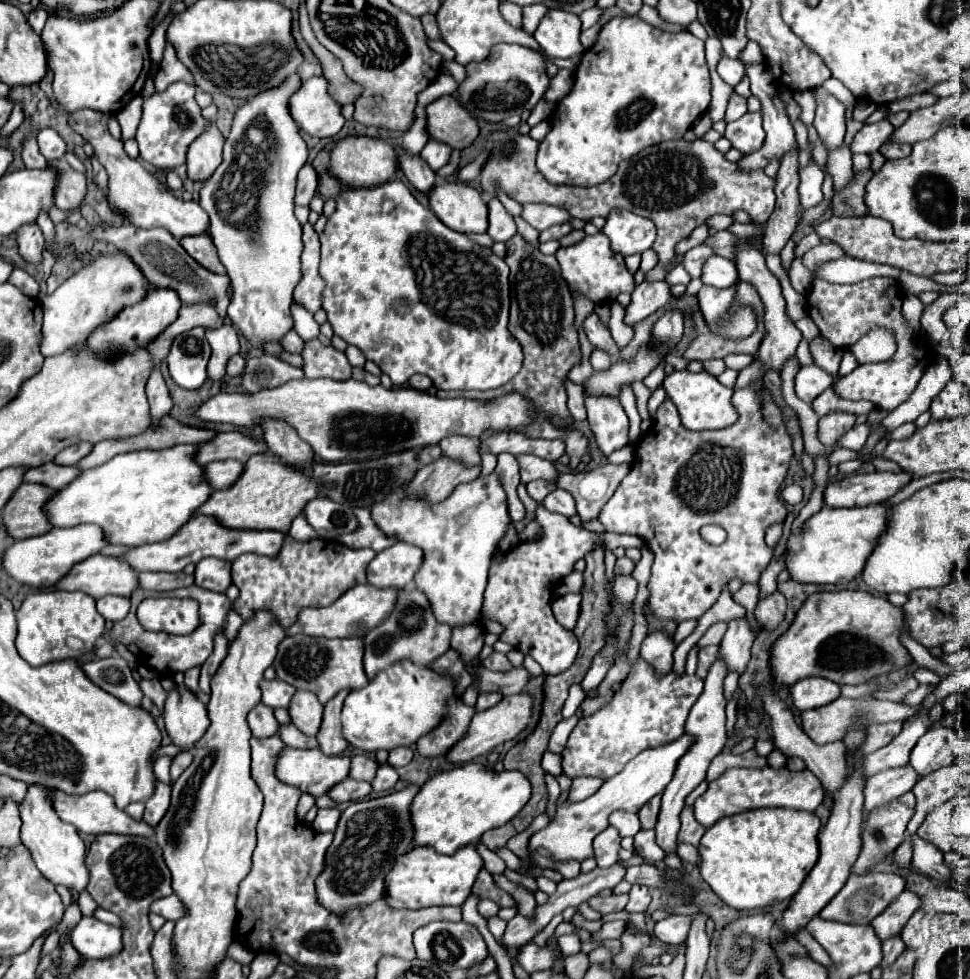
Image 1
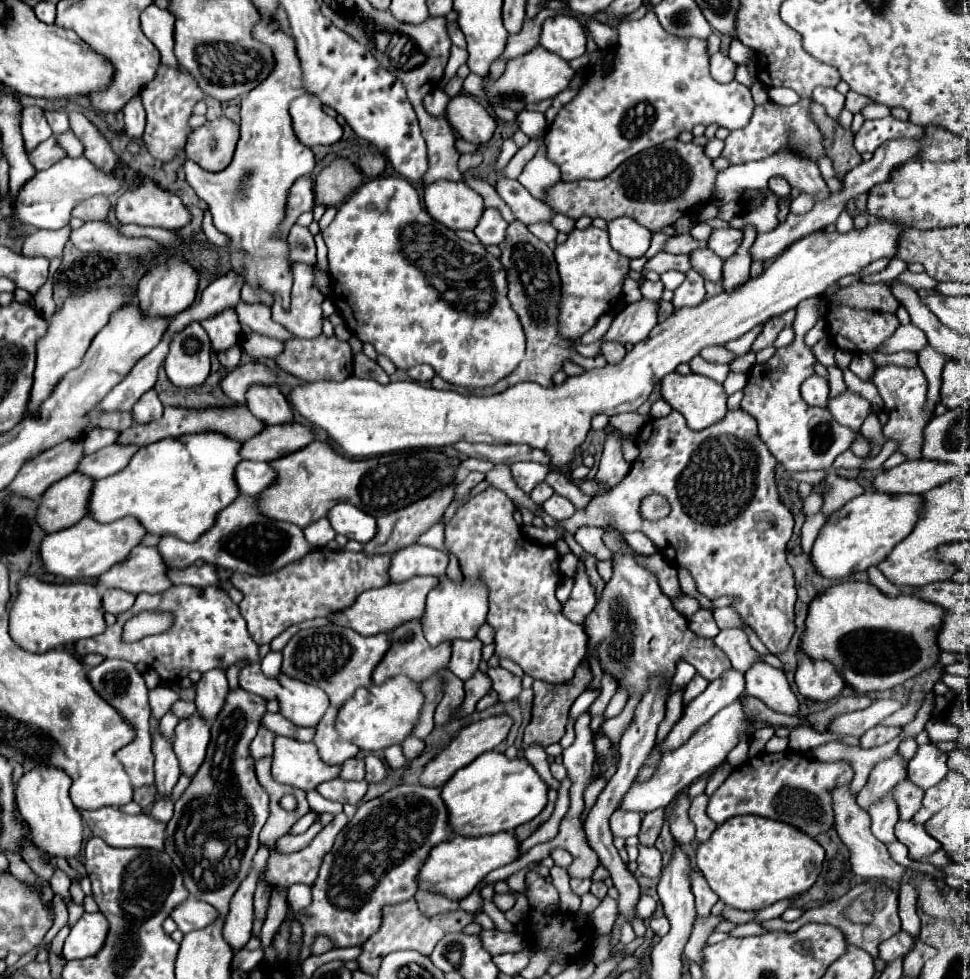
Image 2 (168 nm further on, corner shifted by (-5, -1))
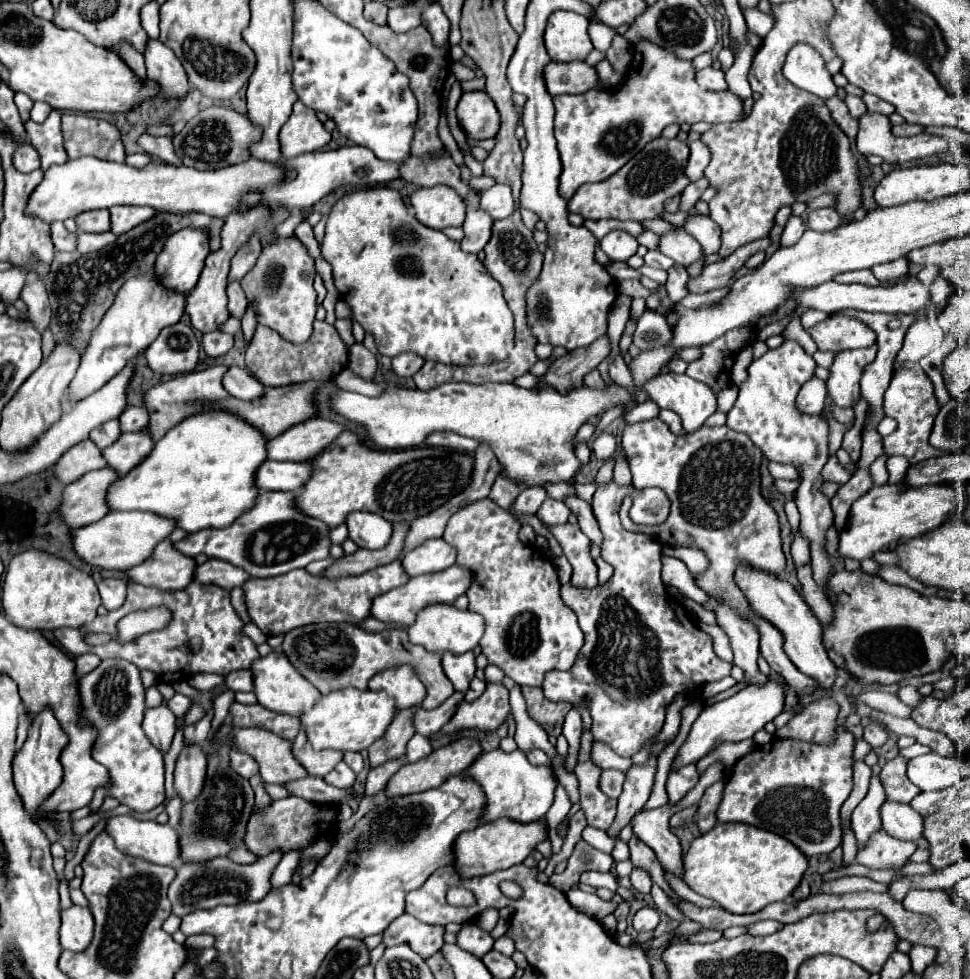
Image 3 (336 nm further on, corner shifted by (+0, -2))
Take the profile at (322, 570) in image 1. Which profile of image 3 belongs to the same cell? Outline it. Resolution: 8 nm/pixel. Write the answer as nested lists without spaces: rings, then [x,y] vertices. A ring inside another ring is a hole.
[[[394,560],[386,566],[378,566],[360,576],[340,578],[338,582],[330,582],[322,576],[310,576],[306,570],[294,570],[284,576],[274,578],[250,578],[244,584],[248,614],[252,622],[266,634],[286,634],[294,628],[312,624],[312,622],[350,622],[360,624],[370,618],[370,604],[374,596],[380,596],[396,586],[402,586],[410,580],[406,572],[402,572],[402,562]]]

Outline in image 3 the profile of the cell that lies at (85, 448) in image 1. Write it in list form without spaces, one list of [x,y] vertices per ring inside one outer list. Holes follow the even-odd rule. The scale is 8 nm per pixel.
[[[114,418],[114,420],[108,420],[106,424],[104,424],[104,428],[96,428],[96,430],[92,430],[90,432],[90,440],[102,450],[102,448],[108,448],[110,444],[114,444],[116,440],[118,440],[118,436],[120,436],[120,424],[118,424],[118,420]]]

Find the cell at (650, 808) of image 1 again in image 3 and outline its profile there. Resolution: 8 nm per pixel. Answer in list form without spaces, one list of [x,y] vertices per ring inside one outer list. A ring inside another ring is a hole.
[[[634,836],[630,838],[628,846],[630,846],[630,862],[632,862],[632,866],[650,872],[652,882],[656,882],[656,884],[658,884],[666,894],[670,894],[672,898],[680,900],[680,898],[670,890],[670,886],[666,884],[666,880],[664,880],[664,872],[662,872],[662,866],[658,864],[658,858],[654,856],[654,850],[648,848],[646,844],[642,844],[642,842],[640,842],[638,838],[634,838]]]

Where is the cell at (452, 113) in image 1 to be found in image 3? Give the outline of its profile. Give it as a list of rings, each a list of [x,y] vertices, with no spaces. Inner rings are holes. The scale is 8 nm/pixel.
[[[482,90],[464,92],[458,102],[458,122],[468,138],[486,140],[494,138],[500,128],[500,116],[496,104]]]

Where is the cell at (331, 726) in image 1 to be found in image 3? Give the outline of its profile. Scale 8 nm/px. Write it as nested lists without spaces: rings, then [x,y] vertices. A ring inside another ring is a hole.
[[[302,730],[292,740],[292,752],[294,752],[296,760],[306,768],[306,772],[312,774],[312,776],[328,774],[342,760],[342,752],[338,752],[338,750],[320,750],[320,752],[316,752],[310,746],[310,742],[306,740]]]

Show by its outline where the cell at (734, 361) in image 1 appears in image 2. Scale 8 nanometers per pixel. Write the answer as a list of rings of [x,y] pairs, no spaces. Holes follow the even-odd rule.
[[[707,347],[701,351],[701,357],[711,361],[711,363],[725,363],[725,365],[729,365],[731,361],[737,359],[737,355],[733,355],[725,347]]]

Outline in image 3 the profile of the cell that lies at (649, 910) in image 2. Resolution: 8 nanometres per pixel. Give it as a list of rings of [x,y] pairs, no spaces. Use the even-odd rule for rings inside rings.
[[[572,888],[566,892],[566,898],[576,911],[585,913],[597,920],[614,913],[617,908],[617,904],[604,901],[596,894],[584,893],[579,888]]]

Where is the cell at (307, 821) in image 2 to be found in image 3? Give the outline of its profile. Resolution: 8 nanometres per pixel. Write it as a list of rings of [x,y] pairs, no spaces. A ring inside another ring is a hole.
[[[274,852],[266,858],[258,858],[252,864],[238,864],[228,856],[210,860],[210,864],[180,864],[176,868],[176,878],[168,890],[172,914],[182,918],[194,910],[210,910],[218,904],[240,904],[240,902],[262,900],[272,888],[270,878],[280,858],[282,858],[280,852]]]

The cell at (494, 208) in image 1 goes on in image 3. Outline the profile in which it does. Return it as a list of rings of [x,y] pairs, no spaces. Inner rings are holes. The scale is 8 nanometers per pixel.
[[[468,210],[466,220],[462,224],[464,238],[460,242],[460,248],[464,252],[478,254],[486,246],[486,242],[490,240],[492,222],[494,220],[490,216],[486,216],[486,212],[482,212],[482,210]]]

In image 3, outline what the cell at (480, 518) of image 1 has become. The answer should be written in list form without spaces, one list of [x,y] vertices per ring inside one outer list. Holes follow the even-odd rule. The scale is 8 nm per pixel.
[[[432,604],[426,606],[426,610],[418,612],[416,622],[408,628],[408,636],[410,642],[424,646],[430,652],[456,652],[456,654],[464,654],[468,650],[472,650],[474,646],[478,646],[480,638],[484,632],[484,620],[480,614],[474,614],[470,610],[456,610],[454,606],[448,604]]]

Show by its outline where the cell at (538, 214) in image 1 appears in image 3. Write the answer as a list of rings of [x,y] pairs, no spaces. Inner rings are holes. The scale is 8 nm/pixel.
[[[494,184],[488,190],[480,192],[480,210],[488,212],[494,220],[508,218],[514,212],[514,200],[510,186]]]

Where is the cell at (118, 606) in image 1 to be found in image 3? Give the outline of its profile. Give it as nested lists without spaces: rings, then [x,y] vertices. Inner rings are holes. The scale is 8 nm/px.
[[[106,578],[98,584],[98,590],[106,610],[118,610],[126,600],[126,580],[122,578]]]

